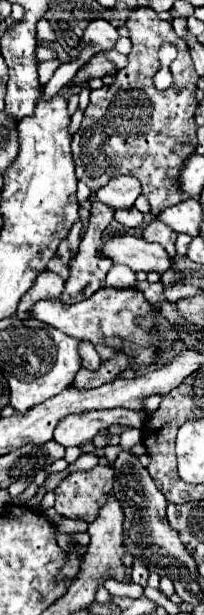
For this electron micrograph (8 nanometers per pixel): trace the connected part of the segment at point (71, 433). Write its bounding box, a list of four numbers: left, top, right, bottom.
[54,409,148,447]

